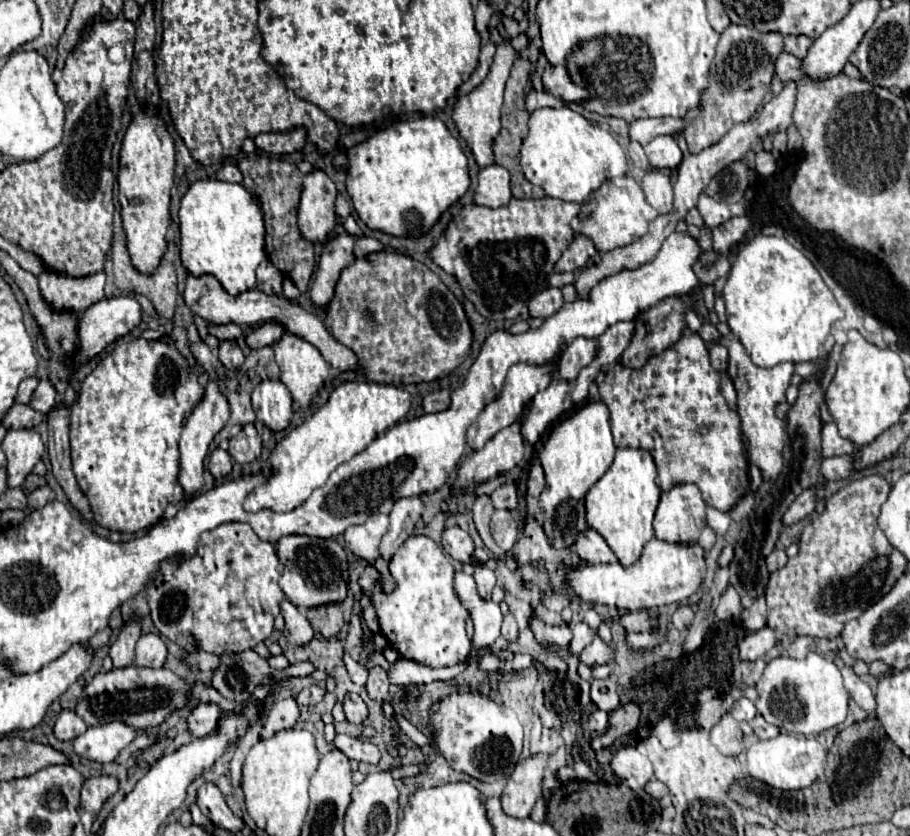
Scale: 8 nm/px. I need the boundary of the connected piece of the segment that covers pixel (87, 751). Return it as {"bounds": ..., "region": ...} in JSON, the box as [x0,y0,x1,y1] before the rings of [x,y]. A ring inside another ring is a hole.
{"bounds":[74,722,144,762],"region":[[[108,722],[88,728],[82,736],[74,738],[74,752],[94,762],[114,762],[116,756],[128,748],[128,744],[144,734],[142,728],[128,726],[124,722]]]}

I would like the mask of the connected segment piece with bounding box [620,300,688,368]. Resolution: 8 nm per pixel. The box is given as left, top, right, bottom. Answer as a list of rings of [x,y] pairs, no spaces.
[[[662,300],[656,308],[648,308],[636,316],[636,332],[630,346],[620,356],[628,368],[642,368],[650,356],[670,348],[678,338],[684,324],[684,300]]]

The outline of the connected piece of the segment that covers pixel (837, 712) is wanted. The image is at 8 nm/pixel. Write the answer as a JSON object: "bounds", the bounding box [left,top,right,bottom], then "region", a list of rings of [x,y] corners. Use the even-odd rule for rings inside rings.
{"bounds":[756,652,850,734],"region":[[[810,652],[804,660],[794,660],[790,656],[774,658],[768,662],[756,690],[756,708],[766,722],[794,734],[820,734],[822,730],[842,724],[848,712],[850,696],[844,688],[840,668],[816,652]]]}

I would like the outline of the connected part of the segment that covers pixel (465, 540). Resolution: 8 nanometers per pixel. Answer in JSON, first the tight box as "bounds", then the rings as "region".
{"bounds":[442,526,476,564],"region":[[[458,526],[446,528],[442,532],[442,546],[444,546],[444,552],[450,554],[460,564],[470,564],[476,548],[470,534]]]}

